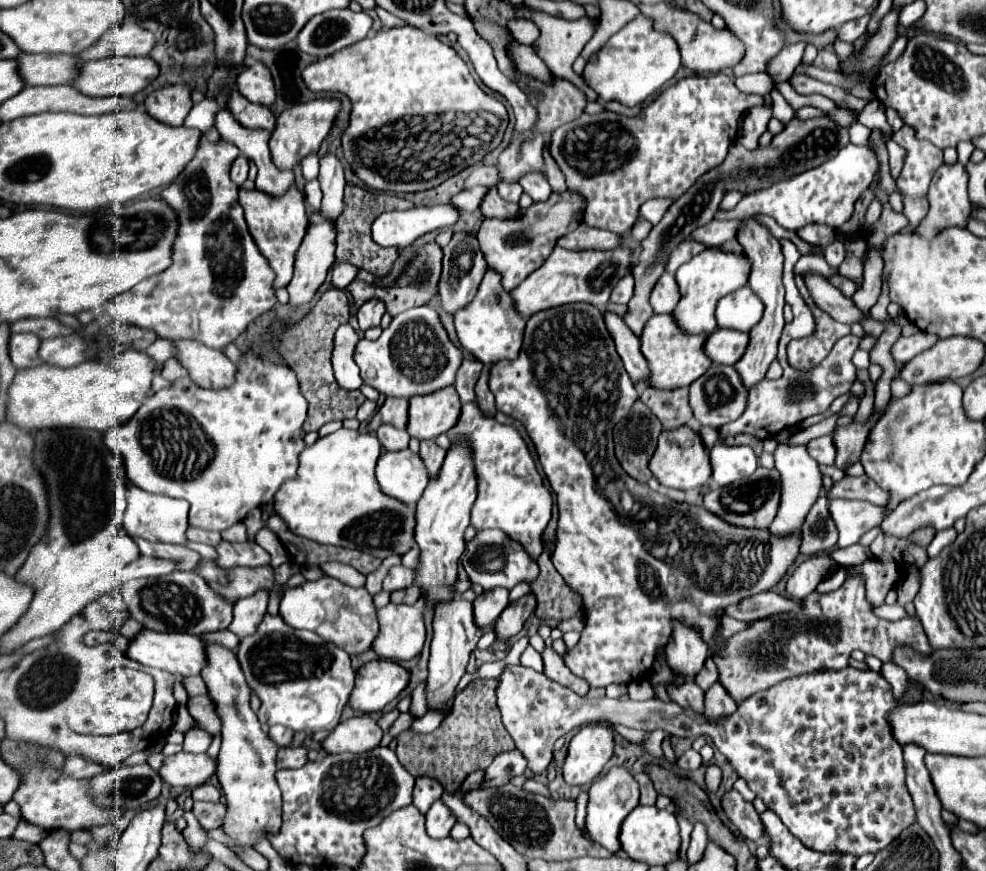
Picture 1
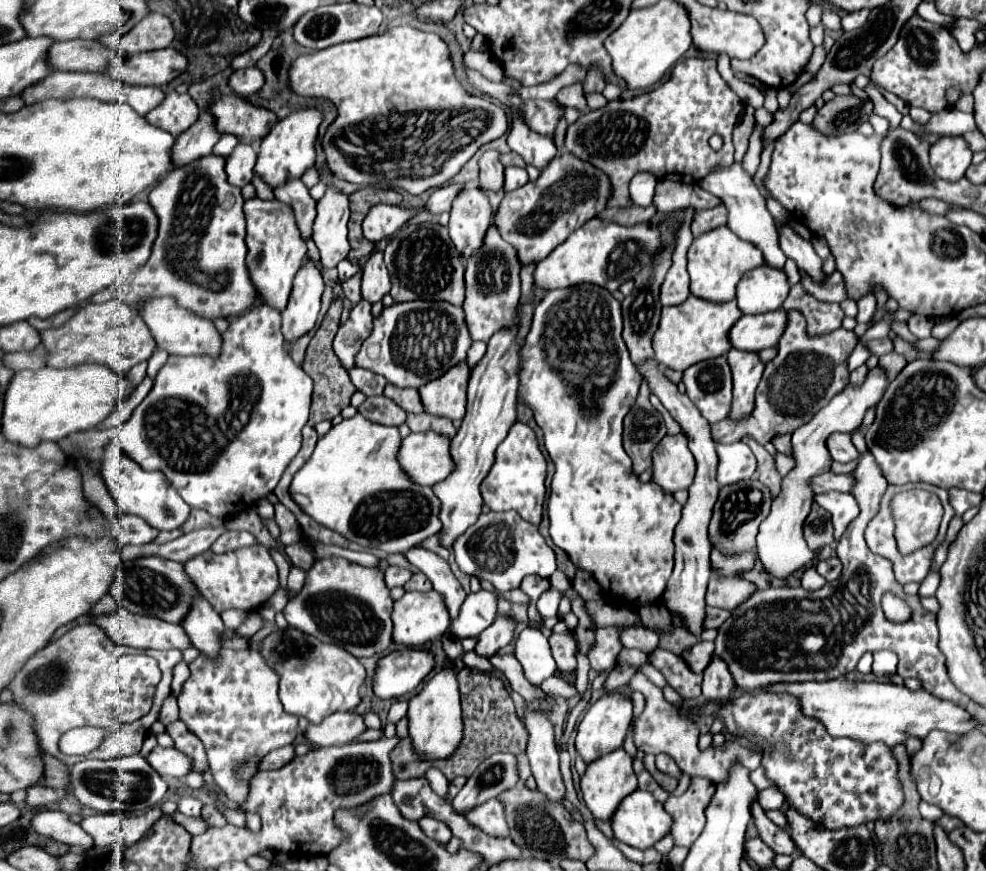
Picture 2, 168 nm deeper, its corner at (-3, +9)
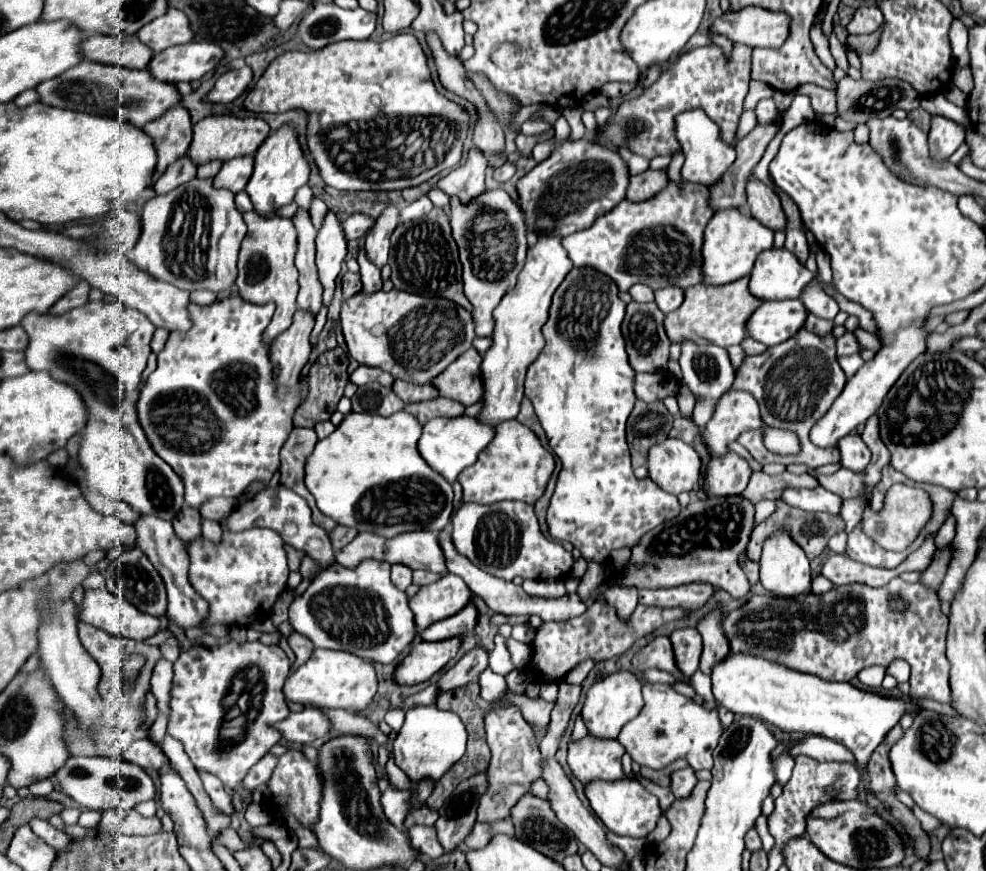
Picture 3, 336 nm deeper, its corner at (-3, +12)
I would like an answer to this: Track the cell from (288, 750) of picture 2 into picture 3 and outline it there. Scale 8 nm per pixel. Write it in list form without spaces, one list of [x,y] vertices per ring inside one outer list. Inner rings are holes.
[[[267,753],[267,755],[257,763],[257,765],[253,765],[253,767],[251,767],[251,771],[247,773],[247,777],[245,777],[243,785],[245,785],[245,787],[249,787],[249,789],[257,789],[257,787],[265,785],[265,783],[269,781],[269,775],[273,773],[273,769],[275,769],[277,761],[279,761],[279,757],[277,757],[277,755]]]

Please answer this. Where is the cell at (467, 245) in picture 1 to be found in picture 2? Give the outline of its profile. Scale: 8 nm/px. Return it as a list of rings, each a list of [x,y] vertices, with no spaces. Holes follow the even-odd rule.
[[[465,186],[457,194],[451,208],[449,236],[453,238],[453,244],[463,254],[463,258],[469,258],[469,254],[481,246],[481,238],[485,236],[491,218],[493,210],[485,190],[479,186]]]

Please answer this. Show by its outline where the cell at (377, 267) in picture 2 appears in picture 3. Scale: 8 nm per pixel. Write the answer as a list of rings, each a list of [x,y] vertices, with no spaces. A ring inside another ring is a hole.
[[[387,207],[383,209],[383,213],[379,215],[377,223],[373,225],[373,229],[367,235],[367,243],[365,243],[365,251],[369,255],[369,259],[373,259],[373,263],[377,263],[377,267],[385,267],[387,265],[387,255],[389,255],[389,237],[393,233],[393,229],[397,227],[397,209],[395,207]]]

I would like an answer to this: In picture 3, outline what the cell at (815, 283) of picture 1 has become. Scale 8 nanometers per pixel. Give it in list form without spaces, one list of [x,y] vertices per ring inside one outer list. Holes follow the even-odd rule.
[[[753,175],[747,183],[747,205],[751,215],[771,231],[787,231],[787,219],[779,197]]]

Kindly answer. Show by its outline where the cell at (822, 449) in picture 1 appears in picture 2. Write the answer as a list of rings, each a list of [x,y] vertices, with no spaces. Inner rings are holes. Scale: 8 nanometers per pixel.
[[[831,434],[826,441],[826,446],[831,452],[831,458],[841,462],[841,464],[847,464],[847,462],[853,462],[853,460],[861,458],[861,454],[853,446],[849,434]]]

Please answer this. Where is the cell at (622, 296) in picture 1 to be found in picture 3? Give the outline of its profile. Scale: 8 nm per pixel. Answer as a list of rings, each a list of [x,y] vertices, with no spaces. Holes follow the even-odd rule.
[[[637,283],[629,289],[629,295],[635,299],[635,301],[653,301],[653,289],[651,287],[645,287],[643,283]]]

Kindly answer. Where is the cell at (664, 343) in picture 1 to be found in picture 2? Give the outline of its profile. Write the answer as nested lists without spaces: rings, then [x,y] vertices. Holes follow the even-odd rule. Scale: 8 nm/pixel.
[[[689,296],[681,306],[663,308],[657,336],[653,338],[653,350],[657,364],[683,372],[695,362],[723,356],[731,350],[729,330],[741,318],[737,300],[729,302],[709,302],[697,296]]]

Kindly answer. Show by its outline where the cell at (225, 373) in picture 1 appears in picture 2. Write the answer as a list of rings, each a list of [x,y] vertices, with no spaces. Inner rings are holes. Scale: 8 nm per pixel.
[[[147,298],[139,310],[141,318],[149,326],[155,342],[159,348],[167,350],[169,354],[217,354],[221,350],[221,334],[213,326],[211,320],[197,316],[195,312],[177,306],[175,298]]]

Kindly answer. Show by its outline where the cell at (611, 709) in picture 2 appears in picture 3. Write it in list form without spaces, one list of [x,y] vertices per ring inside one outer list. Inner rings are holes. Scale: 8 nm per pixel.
[[[615,671],[611,675],[597,679],[595,685],[587,691],[587,699],[585,699],[581,717],[589,731],[587,735],[593,735],[595,739],[617,739],[621,727],[625,723],[629,723],[633,717],[637,717],[641,709],[643,709],[641,681],[629,671]]]

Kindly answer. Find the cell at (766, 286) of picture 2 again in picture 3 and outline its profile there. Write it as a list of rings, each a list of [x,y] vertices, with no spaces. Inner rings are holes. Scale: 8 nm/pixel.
[[[783,249],[763,251],[749,275],[749,293],[761,301],[797,299],[807,281],[818,273],[805,269],[793,253]]]

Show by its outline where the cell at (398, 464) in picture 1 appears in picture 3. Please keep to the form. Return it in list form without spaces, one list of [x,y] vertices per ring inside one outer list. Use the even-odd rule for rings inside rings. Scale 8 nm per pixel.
[[[455,417],[455,419],[431,419],[421,433],[417,443],[419,455],[429,467],[443,475],[449,483],[455,483],[457,475],[477,461],[479,451],[493,439],[493,427],[477,423],[475,417]]]

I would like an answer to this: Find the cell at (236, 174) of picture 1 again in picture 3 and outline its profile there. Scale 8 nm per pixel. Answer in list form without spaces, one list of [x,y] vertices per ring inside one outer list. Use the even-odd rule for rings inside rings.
[[[245,155],[245,157],[229,159],[223,163],[221,171],[215,175],[213,185],[229,189],[233,193],[239,193],[245,189],[249,175],[253,175],[253,157]]]

